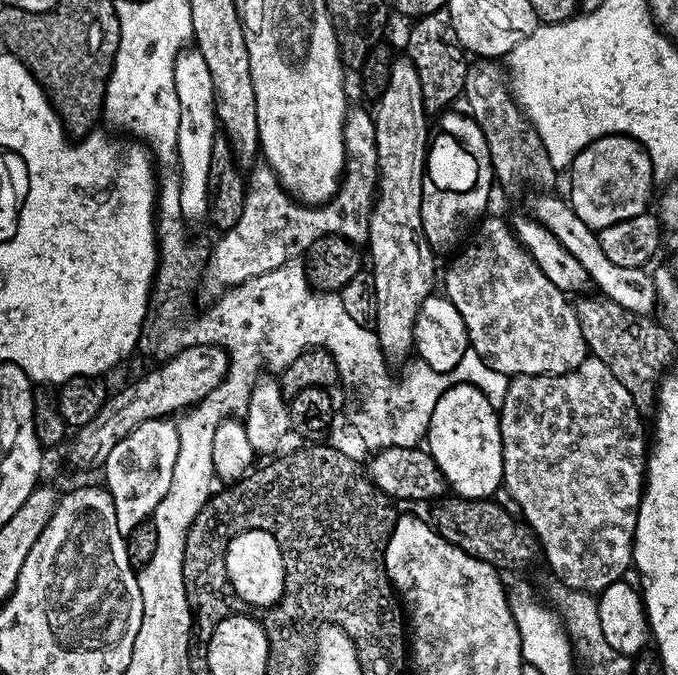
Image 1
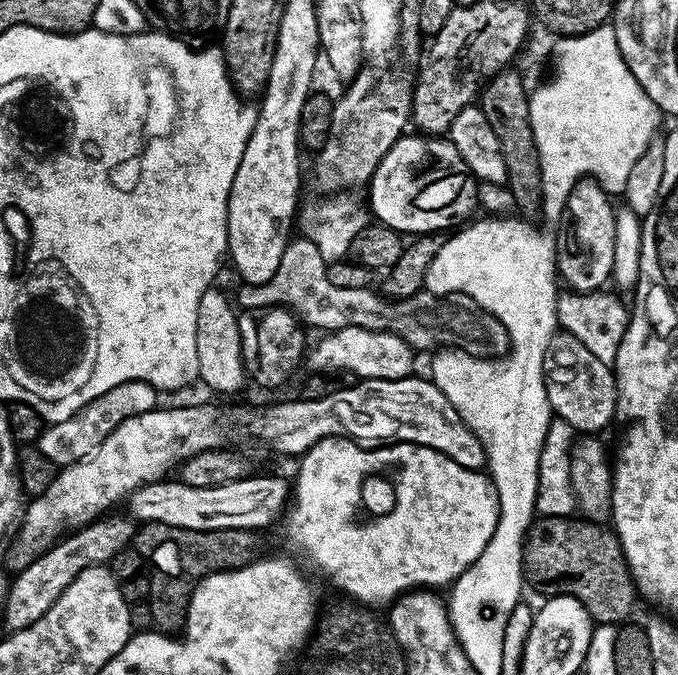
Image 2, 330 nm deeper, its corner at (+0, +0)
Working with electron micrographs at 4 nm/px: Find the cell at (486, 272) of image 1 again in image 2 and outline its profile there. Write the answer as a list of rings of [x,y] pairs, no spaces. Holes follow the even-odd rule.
[[[560,330],[553,336],[548,355],[544,357],[544,384],[548,388],[548,401],[553,413],[557,417],[565,419],[577,433],[600,434],[600,431],[609,423],[613,423],[616,415],[616,378],[613,369],[603,364],[586,350],[578,338],[570,333]]]

